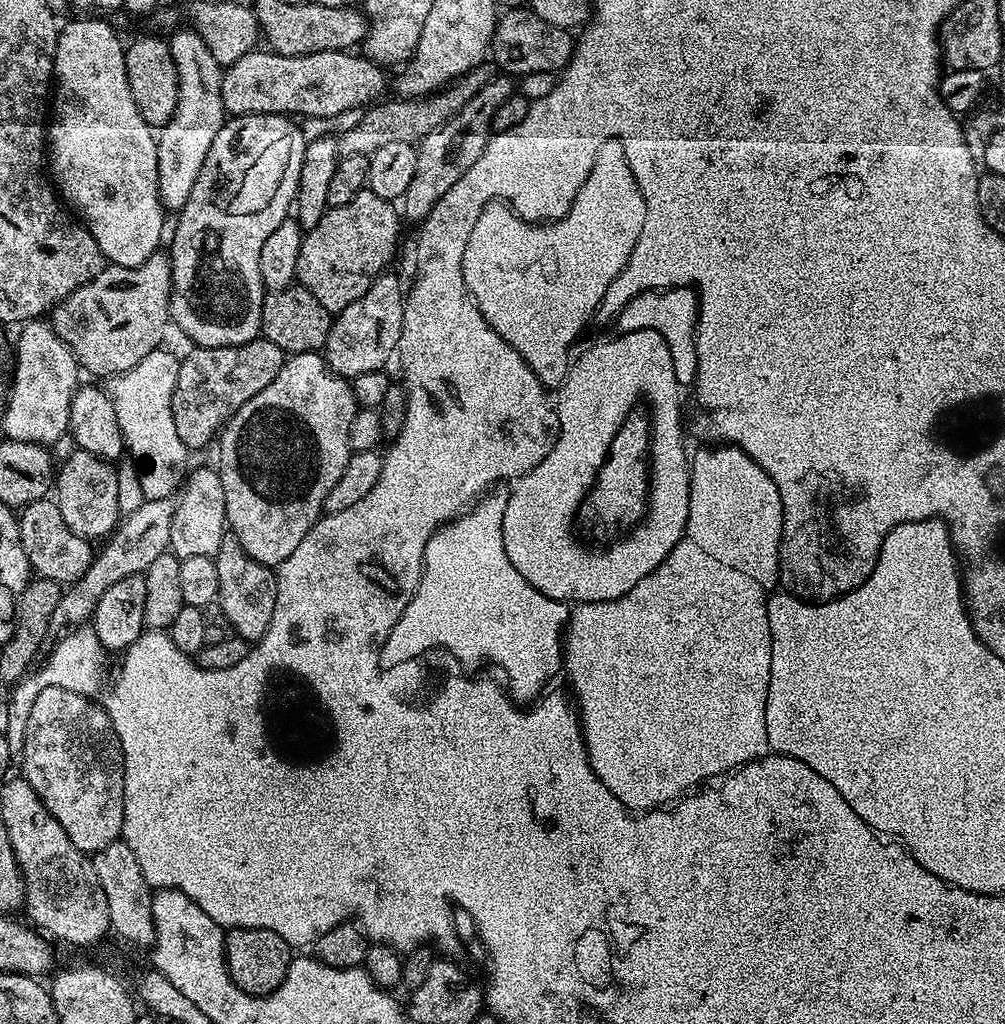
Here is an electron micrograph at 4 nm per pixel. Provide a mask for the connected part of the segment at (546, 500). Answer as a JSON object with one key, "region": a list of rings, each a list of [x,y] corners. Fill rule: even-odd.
{"region":[[[647,326],[636,328],[633,332],[624,332],[621,336],[614,337],[613,340],[604,340],[601,344],[596,344],[593,348],[586,349],[577,360],[575,357],[571,361],[568,376],[558,389],[560,397],[557,400],[555,397],[554,400],[558,430],[559,433],[560,431],[564,433],[566,442],[557,441],[553,443],[550,454],[546,454],[546,458],[542,458],[542,462],[538,462],[538,466],[534,466],[534,470],[530,470],[524,476],[511,481],[508,490],[508,501],[506,502],[506,514],[502,514],[502,546],[506,546],[506,558],[510,558],[510,562],[514,565],[514,570],[518,570],[518,574],[522,574],[522,578],[526,578],[526,582],[538,585],[543,592],[548,592],[548,584],[556,584],[556,592],[580,592],[580,584],[634,584],[640,582],[644,575],[644,544],[676,544],[678,541],[685,539],[688,530],[688,515],[690,514],[690,470],[688,469],[690,452],[684,449],[684,424],[680,421],[680,392],[682,392],[682,385],[680,385],[678,378],[674,374],[674,358],[672,357],[670,346],[666,342],[666,338],[662,334],[658,334],[658,330]],[[643,396],[648,399],[648,404],[652,407],[652,412],[650,411],[650,489],[648,511],[643,521],[637,523],[627,533],[629,536],[621,544],[612,544],[609,548],[602,549],[601,552],[595,552],[592,548],[583,548],[582,545],[576,544],[576,536],[572,533],[572,519],[575,518],[576,510],[580,504],[582,506],[585,503],[588,493],[596,482],[596,475],[600,472],[600,467],[604,465],[605,457],[608,456],[608,450],[614,440],[614,434],[624,425],[626,418],[639,405],[636,403]]]}

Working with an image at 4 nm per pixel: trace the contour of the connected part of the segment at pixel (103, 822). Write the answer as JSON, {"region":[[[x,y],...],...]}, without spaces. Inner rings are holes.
{"region":[[[62,686],[43,688],[38,698],[34,698],[34,706],[30,706],[30,718],[26,718],[24,727],[24,744],[18,756],[24,759],[22,779],[33,787],[46,810],[58,820],[59,826],[62,826],[78,850],[95,854],[121,839],[124,821],[124,755],[108,711],[95,699]]]}

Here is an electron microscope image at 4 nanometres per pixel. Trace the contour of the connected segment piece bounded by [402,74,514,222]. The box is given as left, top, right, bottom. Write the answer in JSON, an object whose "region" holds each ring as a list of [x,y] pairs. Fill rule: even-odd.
{"region":[[[496,74],[454,118],[450,118],[441,128],[426,134],[420,143],[416,145],[416,161],[414,162],[414,179],[406,188],[406,194],[402,197],[402,216],[405,221],[416,220],[422,222],[438,206],[438,200],[478,158],[482,158],[482,150],[486,150],[488,140],[493,136],[492,123],[494,114],[506,102],[506,98],[514,95],[514,80],[508,74]],[[404,204],[404,208],[403,208]]]}

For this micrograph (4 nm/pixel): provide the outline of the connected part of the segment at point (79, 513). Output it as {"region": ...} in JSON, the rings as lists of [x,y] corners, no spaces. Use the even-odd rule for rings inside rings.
{"region":[[[76,450],[72,457],[59,465],[54,477],[54,499],[62,518],[74,534],[89,538],[107,537],[119,525],[122,515],[118,506],[116,468],[94,454]]]}

